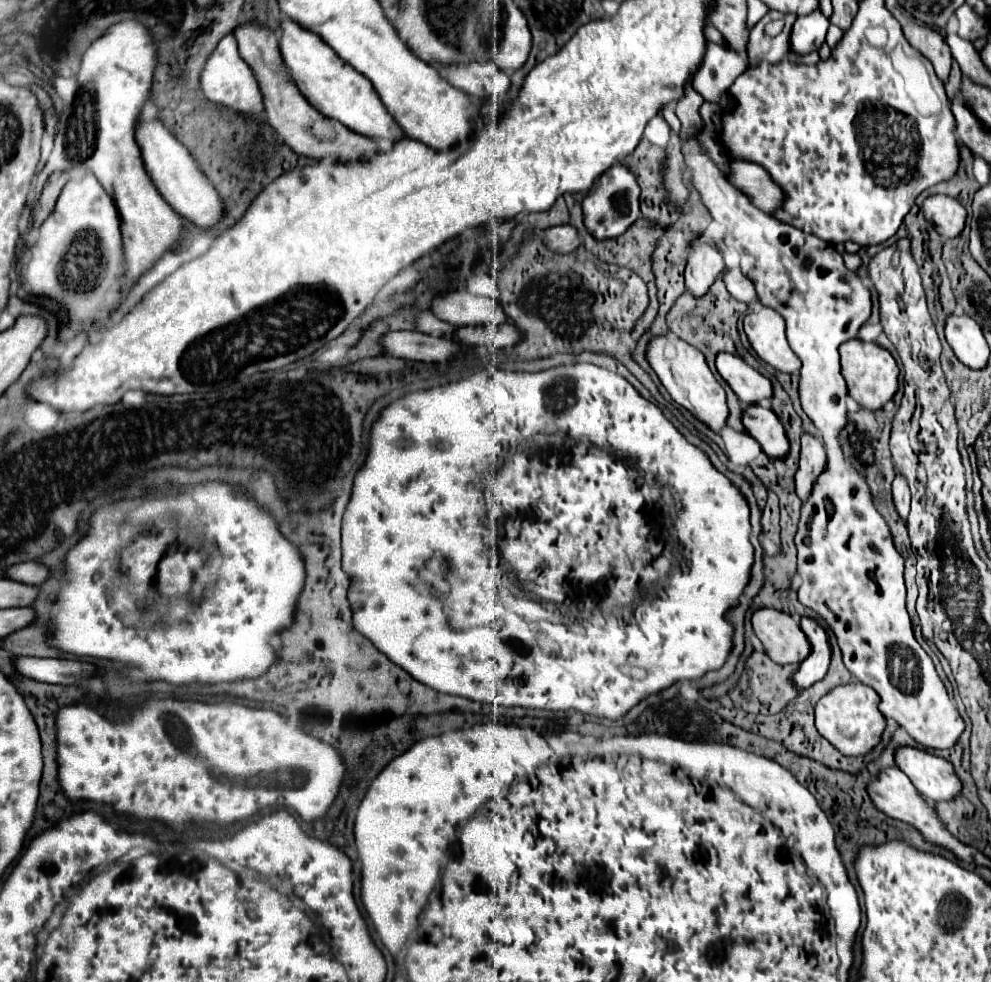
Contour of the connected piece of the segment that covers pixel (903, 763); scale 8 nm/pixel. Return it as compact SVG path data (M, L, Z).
M900 746L894 752L894 760L896 766L912 780L916 790L928 794L936 802L952 800L962 790L962 784L954 774L954 766L926 750Z

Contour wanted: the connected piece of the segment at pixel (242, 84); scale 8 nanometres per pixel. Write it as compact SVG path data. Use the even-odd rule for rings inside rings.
M232 34L224 36L220 40L220 44L212 50L201 73L200 85L205 97L214 104L226 106L226 108L242 112L242 114L254 114L254 116L264 112L264 102L262 102L262 92L260 92L258 80L256 80L252 68L240 58L238 44Z

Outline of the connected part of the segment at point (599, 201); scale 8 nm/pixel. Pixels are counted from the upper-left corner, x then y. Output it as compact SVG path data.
M614 164L610 170L606 170L600 176L598 186L582 200L582 208L584 224L594 238L616 238L624 234L640 218L640 186L628 166Z

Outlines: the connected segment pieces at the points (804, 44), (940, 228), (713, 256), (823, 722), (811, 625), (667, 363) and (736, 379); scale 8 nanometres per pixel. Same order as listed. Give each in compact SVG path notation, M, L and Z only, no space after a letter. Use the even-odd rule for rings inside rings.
M818 10L810 12L808 16L798 16L792 28L792 36L790 36L792 52L808 54L808 52L818 50L826 40L828 26L830 26L830 20Z
M934 196L932 200L924 200L924 216L928 222L934 224L936 232L944 238L958 236L964 230L966 210L964 206L950 196Z
M694 240L692 246L694 254L686 264L684 276L686 276L686 288L692 292L692 296L700 298L708 294L708 288L716 282L720 270L724 268L724 262L722 254L716 248L706 246L700 240Z
M852 682L844 686L836 686L816 704L816 730L824 736L836 750L844 752L844 756L858 756L868 754L878 742L884 732L884 716L878 710L878 694L868 688L866 684Z
M802 618L800 628L806 632L808 642L812 644L812 652L804 658L804 662L800 662L798 670L792 676L792 684L796 684L798 690L806 690L826 676L830 662L830 646L826 630L818 626L814 620Z
M656 336L648 346L648 362L652 364L654 372L658 374L660 382L672 396L672 400L686 408L690 414L694 414L702 424L706 424L712 432L720 434L720 430L726 426L728 420L728 404L724 388L716 382L714 374L710 372L704 356L694 346L686 344L684 340L670 340L668 336Z
M722 352L716 358L716 368L718 374L728 382L728 386L740 398L744 408L772 398L770 380L760 372L756 372L752 366L748 366L742 358Z

